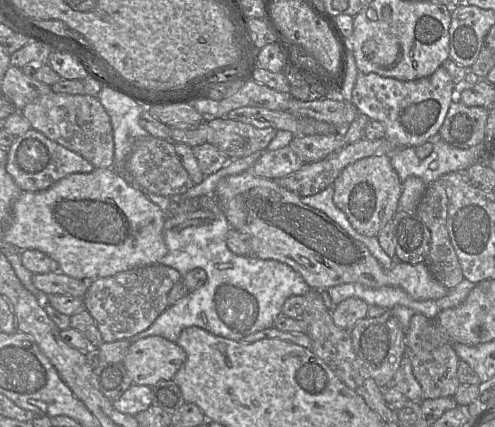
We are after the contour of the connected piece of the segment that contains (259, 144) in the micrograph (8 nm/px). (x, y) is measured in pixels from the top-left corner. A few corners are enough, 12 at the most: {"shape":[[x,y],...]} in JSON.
{"shape":[[229,118],[204,119],[228,159],[267,150],[277,133]]}

